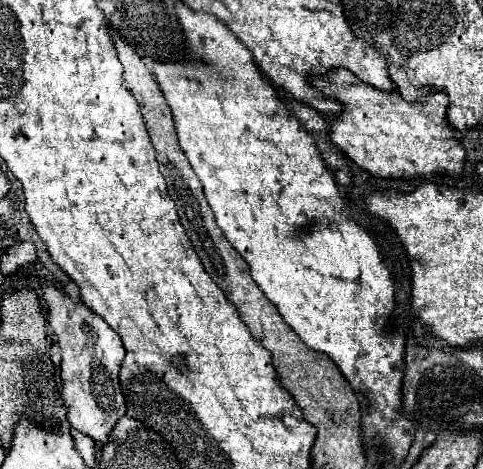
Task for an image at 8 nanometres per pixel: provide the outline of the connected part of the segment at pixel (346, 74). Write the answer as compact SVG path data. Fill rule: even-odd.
M334 69L324 77L312 77L324 95L336 97L344 103L344 111L338 119L332 119L332 143L342 149L358 167L374 177L382 179L406 179L412 181L422 175L450 175L462 177L466 151L446 121L448 95L432 93L426 103L408 103L396 91L384 93L372 85L362 83L348 69Z

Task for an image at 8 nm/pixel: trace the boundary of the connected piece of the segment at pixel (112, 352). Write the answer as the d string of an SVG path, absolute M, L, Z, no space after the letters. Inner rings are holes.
M42 283L44 299L48 303L50 327L58 337L62 349L62 401L70 427L88 435L98 447L106 445L118 419L126 413L126 401L120 389L118 371L124 361L124 347L116 331L92 315L84 303L74 303L68 295Z

